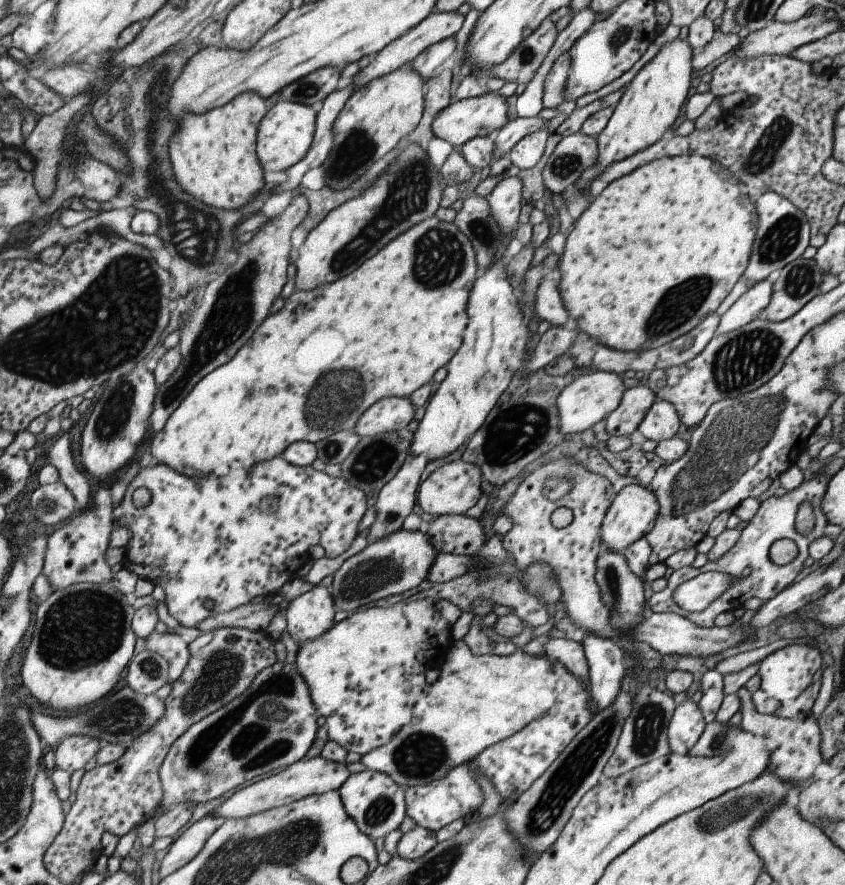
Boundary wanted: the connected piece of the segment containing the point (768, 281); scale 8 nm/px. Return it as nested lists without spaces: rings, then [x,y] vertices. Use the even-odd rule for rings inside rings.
[[[773,277],[765,278],[747,290],[719,317],[715,335],[727,334],[762,316],[771,298]]]

